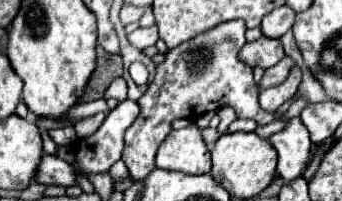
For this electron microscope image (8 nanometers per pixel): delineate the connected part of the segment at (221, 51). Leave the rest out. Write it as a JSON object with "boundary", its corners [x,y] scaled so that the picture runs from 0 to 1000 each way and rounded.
{"boundary":[[[673,100],[667,119],[643,119],[526,229],[515,229],[509,249],[491,249],[485,269],[485,299],[480,318],[468,318],[456,338],[456,388],[450,408],[433,428],[427,468],[404,498],[409,517],[409,577],[398,587],[398,607],[386,617],[386,637],[374,637],[368,657],[368,736],[363,736],[363,816],[374,836],[374,866],[392,905],[409,905],[421,896],[444,836],[456,836],[456,746],[462,726],[480,706],[480,687],[503,657],[503,597],[515,587],[550,587],[550,597],[573,597],[585,587],[591,567],[614,557],[614,547],[643,547],[655,527],[678,527],[690,547],[690,577],[696,587],[737,587],[749,617],[789,617],[807,597],[807,567],[789,567],[789,557],[772,557],[754,517],[754,438],[743,418],[743,388],[737,388],[737,338],[725,338],[713,308],[696,299],[696,259],[702,239],[713,229],[719,189],[713,189],[713,159],[719,159],[719,119],[708,100]]]}

